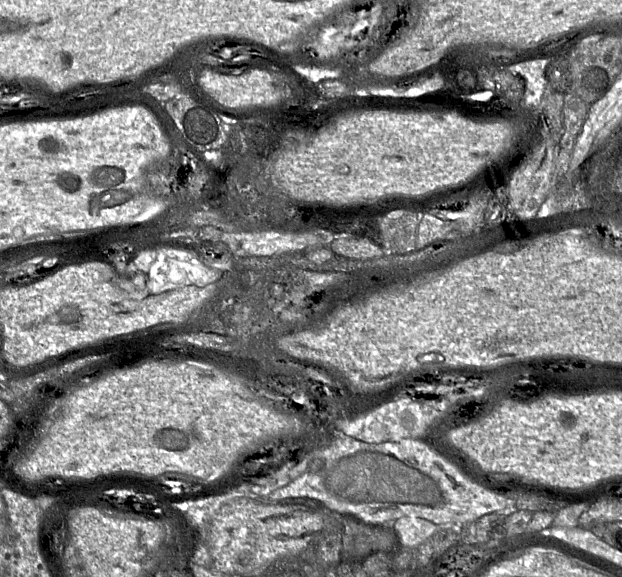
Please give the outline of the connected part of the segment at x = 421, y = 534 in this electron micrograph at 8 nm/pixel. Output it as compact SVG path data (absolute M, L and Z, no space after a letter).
M403 516L391 527L398 538L398 544L408 548L417 548L439 530L437 524L413 516Z

